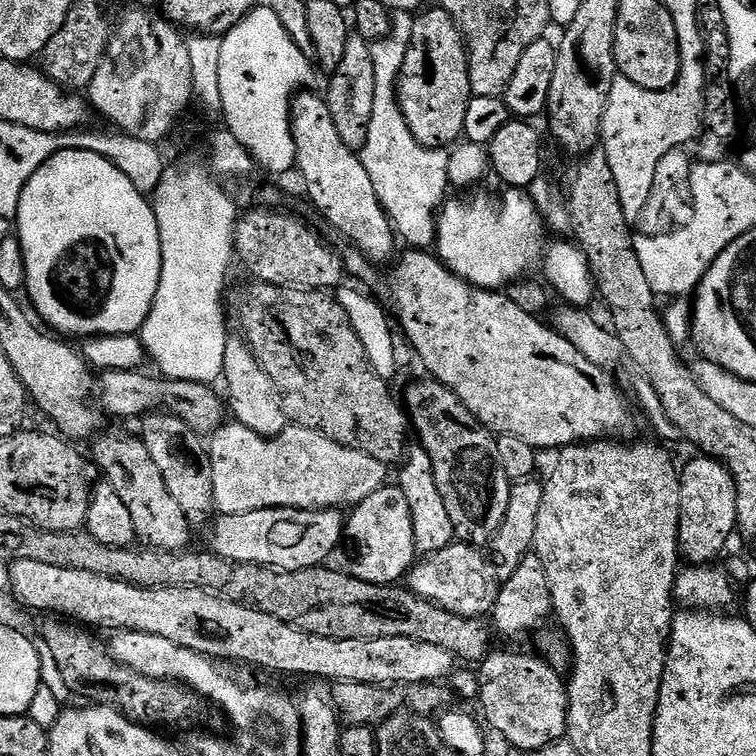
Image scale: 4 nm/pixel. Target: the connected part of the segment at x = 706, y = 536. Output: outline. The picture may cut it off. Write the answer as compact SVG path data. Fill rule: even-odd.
M696 454L679 473L680 478L680 554L689 565L708 566L724 552L732 531L737 531L736 483L727 466L712 456Z

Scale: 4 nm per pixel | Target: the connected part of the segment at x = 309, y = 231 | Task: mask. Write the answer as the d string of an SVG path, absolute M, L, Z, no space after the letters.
M260 208L257 212L248 212L236 221L235 255L248 267L248 272L259 283L273 284L279 288L307 288L309 290L336 290L345 283L346 269L344 256L336 253L314 229L303 224L296 216L288 212L271 212L268 208Z

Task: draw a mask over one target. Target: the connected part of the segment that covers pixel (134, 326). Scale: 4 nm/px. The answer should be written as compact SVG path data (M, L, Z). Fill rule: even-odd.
M62 150L56 152L51 156L46 163L41 166L39 170L33 174L30 178L30 182L26 182L26 186L22 192L22 198L20 199L20 205L16 211L14 217L14 232L19 236L22 242L22 254L24 255L24 265L26 266L26 282L24 287L26 289L26 296L32 299L32 304L36 307L35 315L45 320L49 324L53 333L59 334L64 338L72 338L68 336L80 336L79 338L95 338L98 336L130 336L139 333L143 328L146 318L150 314L150 310L154 306L154 298L158 294L158 282L160 281L160 275L162 274L162 246L160 245L160 231L158 230L158 222L156 221L156 213L153 205L150 203L149 197L145 193L140 192L134 186L134 182L130 182L130 178L126 178L126 174L122 174L122 170L118 170L114 166L110 166L110 162L106 162L106 158L102 158L98 154L90 154L89 152L83 152L82 150Z

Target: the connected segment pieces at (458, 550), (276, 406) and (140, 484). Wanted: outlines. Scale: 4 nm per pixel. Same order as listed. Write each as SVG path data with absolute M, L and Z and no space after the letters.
M453 542L450 547L431 553L414 564L406 578L407 585L420 597L460 617L485 617L497 602L502 582L497 578L491 559L481 552L475 545Z
M230 338L226 342L226 358L224 359L224 374L222 384L228 387L228 396L226 395L226 404L234 415L235 423L246 426L254 430L254 434L262 434L266 437L274 437L282 434L282 430L289 427L290 421L284 407L282 398L270 382L270 374L262 370L258 358L250 350L248 341L243 338Z
M120 432L103 436L95 441L97 444L92 448L96 464L108 475L105 476L107 483L118 490L118 498L126 502L126 510L130 510L130 522L134 522L137 537L150 548L165 552L185 551L191 545L188 543L192 540L193 521L184 513L182 506L174 502L174 494L166 490L162 470L158 470L158 462L150 458L150 450L146 450L143 439L139 435L123 436Z

